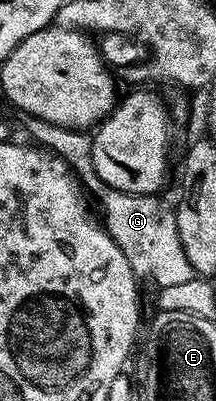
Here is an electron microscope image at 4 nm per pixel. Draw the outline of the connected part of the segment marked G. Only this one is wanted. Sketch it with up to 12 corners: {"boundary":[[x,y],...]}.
{"boundary":[[18,116],[99,200],[103,225],[135,279],[190,282],[177,211],[159,197],[109,187],[93,135]]}

